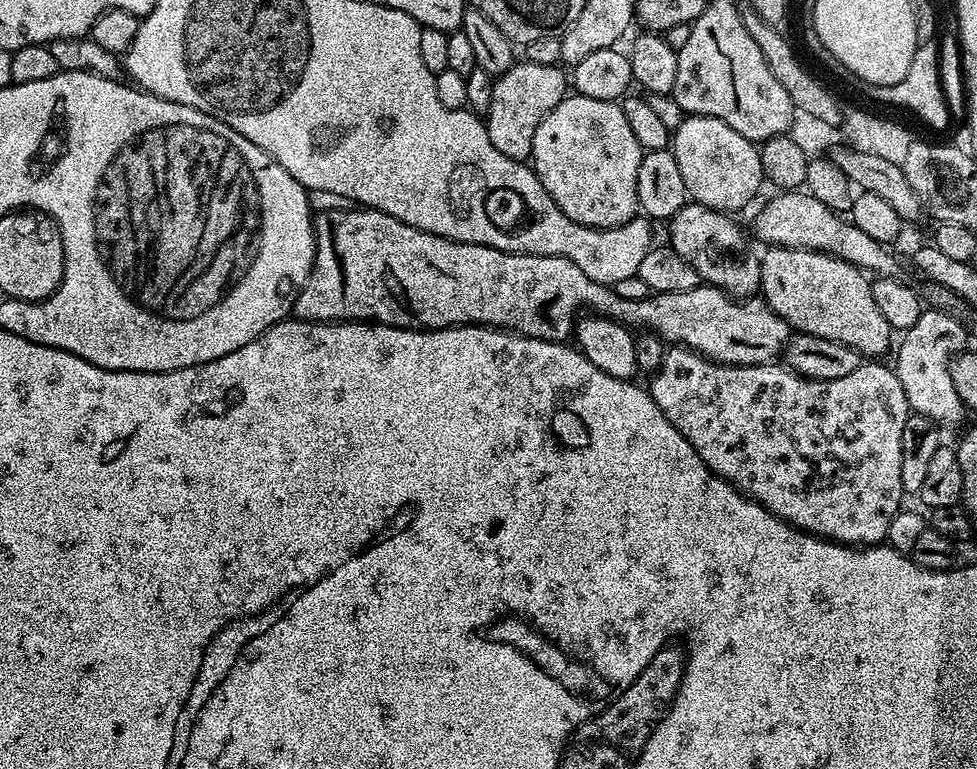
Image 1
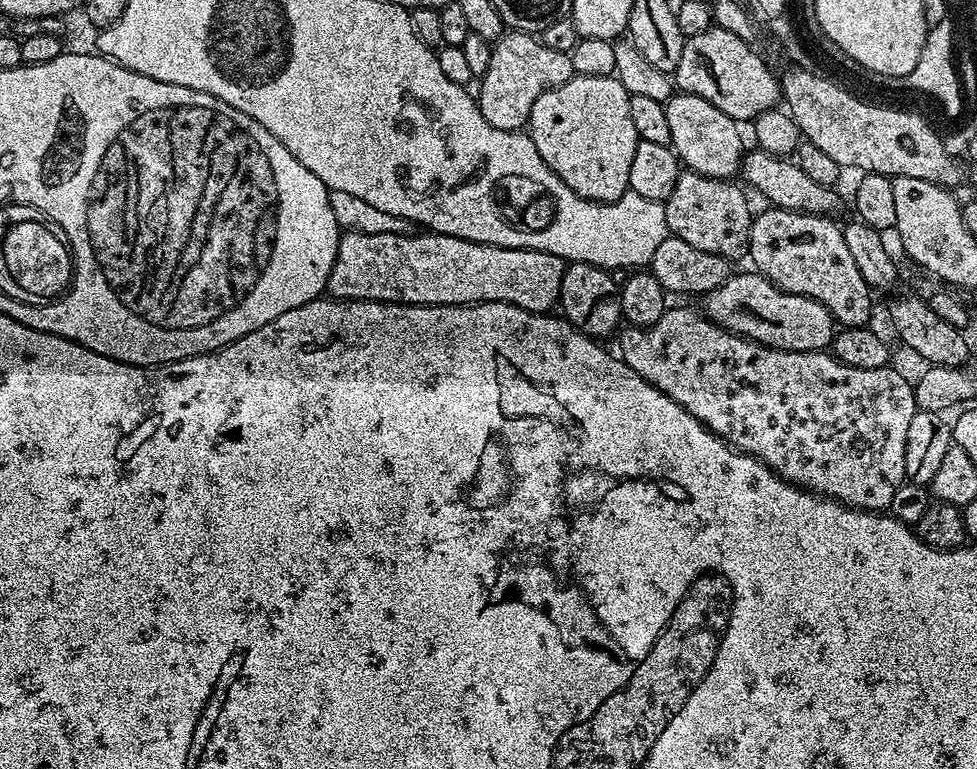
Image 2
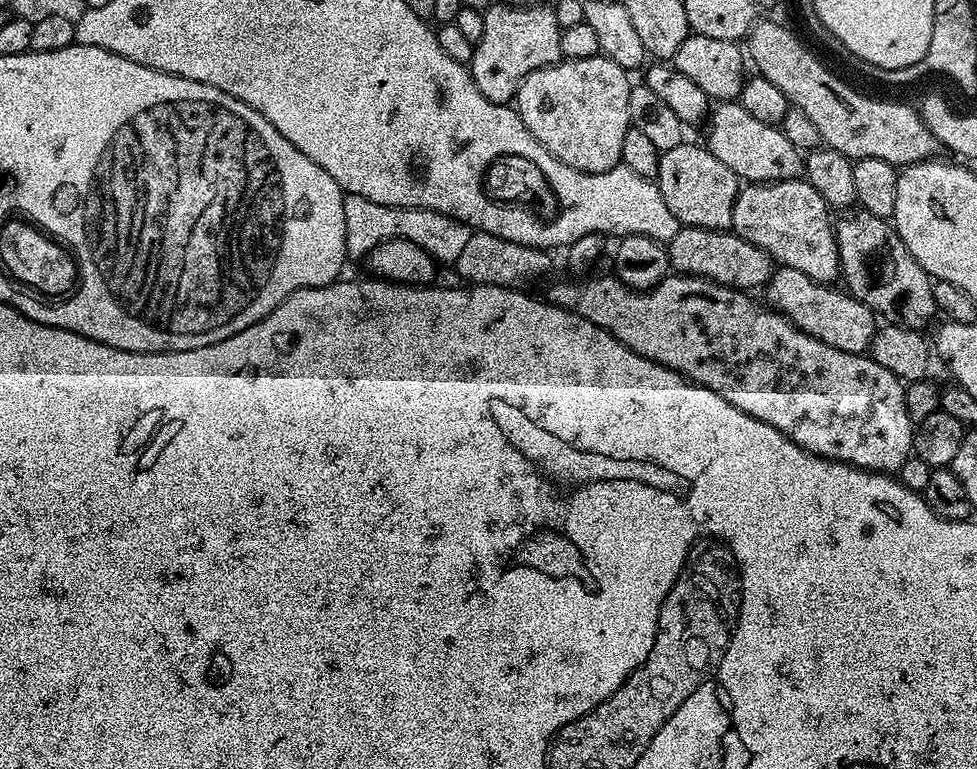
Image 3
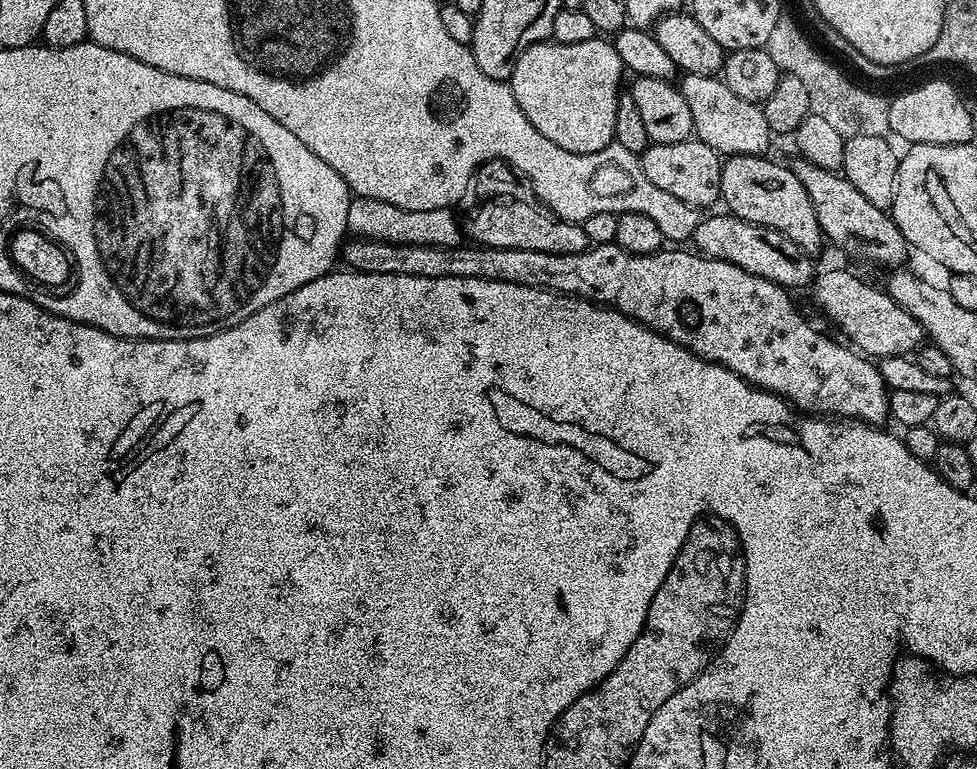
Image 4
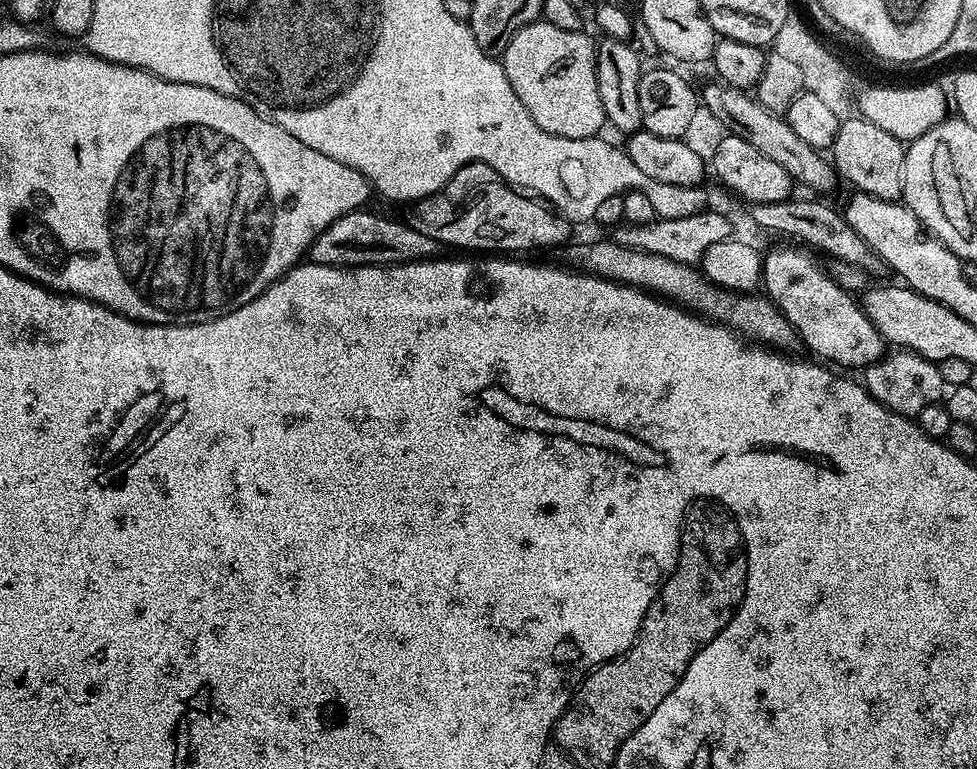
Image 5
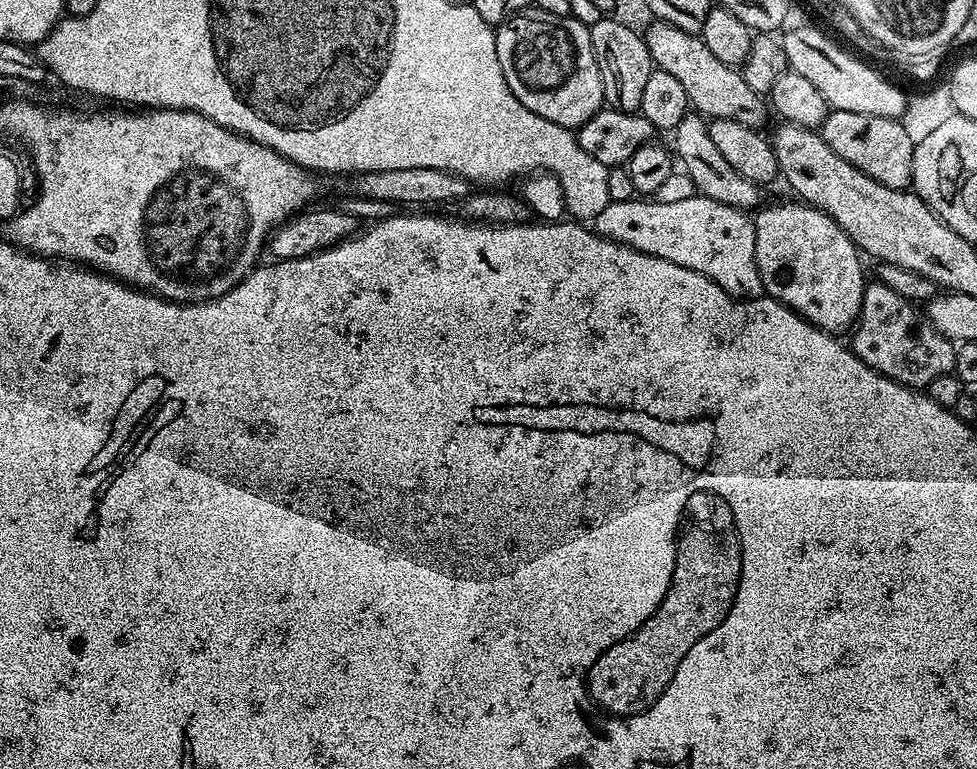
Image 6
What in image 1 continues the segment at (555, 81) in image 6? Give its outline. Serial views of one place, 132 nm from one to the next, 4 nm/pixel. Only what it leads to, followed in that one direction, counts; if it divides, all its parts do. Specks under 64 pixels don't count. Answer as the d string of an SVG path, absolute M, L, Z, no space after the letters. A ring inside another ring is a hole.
M569 94L534 130L530 164L566 218L591 228L617 228L640 212L638 166L644 153L617 101Z

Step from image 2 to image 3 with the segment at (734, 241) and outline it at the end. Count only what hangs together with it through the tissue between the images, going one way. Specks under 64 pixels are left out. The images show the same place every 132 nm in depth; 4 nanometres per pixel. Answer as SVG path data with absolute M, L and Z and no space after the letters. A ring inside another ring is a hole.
M685 142L674 146L674 150L661 152L658 174L654 179L670 214L678 218L681 226L718 232L731 229L734 202L741 190L742 181L703 143Z

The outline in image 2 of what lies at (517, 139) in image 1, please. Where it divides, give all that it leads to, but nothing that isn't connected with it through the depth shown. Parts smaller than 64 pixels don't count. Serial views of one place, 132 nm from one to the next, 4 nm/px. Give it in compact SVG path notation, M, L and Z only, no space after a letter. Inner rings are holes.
M505 31L493 43L490 66L486 66L486 74L478 80L482 118L498 130L514 132L523 129L530 118L530 110L534 110L534 102L538 102L538 94L562 86L562 82L570 82L573 75L569 53L550 50L550 46L543 44L531 32Z

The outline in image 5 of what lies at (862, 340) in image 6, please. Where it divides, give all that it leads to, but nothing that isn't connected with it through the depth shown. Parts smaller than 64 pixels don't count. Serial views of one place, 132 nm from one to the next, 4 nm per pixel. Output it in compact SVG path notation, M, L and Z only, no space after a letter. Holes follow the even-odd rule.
M907 350L889 351L878 362L863 369L864 389L886 410L914 418L925 406L939 404L946 395L946 385L937 361L927 360L917 352Z

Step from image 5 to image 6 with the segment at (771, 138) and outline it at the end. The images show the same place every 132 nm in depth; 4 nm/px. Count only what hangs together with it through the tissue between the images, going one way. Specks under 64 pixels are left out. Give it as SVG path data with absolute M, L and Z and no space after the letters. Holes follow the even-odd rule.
M652 22L648 29L643 29L642 35L652 55L653 65L659 71L678 78L682 90L686 90L689 105L700 116L709 121L730 118L747 128L763 129L763 124L770 117L770 108L765 101L764 104L760 101L763 100L761 93L746 86L743 71L726 66L726 62L718 62L699 35L683 32L663 22Z

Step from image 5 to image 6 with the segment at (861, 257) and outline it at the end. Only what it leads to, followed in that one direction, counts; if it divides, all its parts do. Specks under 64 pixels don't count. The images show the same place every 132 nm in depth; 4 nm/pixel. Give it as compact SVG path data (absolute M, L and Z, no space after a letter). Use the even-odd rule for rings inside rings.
M689 112L685 115L679 126L674 129L672 138L675 157L679 163L680 160L683 163L683 171L694 182L699 195L745 212L753 211L761 205L761 187L738 174L730 162L719 153L719 149L715 148L714 142L710 139L707 121L699 113Z

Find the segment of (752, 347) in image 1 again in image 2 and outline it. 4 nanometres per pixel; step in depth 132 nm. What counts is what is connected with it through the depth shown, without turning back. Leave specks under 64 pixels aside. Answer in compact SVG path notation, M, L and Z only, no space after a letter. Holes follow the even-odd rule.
M345 231L330 270L329 297L338 300L377 300L383 304L481 304L506 302L527 312L551 313L557 307L565 261L529 248L495 248L453 236L435 234L366 234ZM755 270L738 271L724 284L702 296L703 315L720 328L767 348L787 352L822 352L832 343L834 321L830 310L809 296L783 292Z

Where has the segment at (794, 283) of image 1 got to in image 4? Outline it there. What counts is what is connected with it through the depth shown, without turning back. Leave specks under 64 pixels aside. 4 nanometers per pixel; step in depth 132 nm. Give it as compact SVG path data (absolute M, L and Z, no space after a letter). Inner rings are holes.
M767 155L729 156L721 163L720 200L725 204L723 207L738 219L778 231L802 251L816 254L826 237L820 230L818 214L814 214L806 186L798 182L787 163L775 164L768 159Z

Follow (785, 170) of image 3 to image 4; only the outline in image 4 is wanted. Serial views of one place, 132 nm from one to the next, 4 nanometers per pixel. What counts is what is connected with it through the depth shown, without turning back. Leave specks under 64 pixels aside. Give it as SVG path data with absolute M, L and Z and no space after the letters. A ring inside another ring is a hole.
M690 75L681 77L678 87L690 107L694 120L695 137L722 156L761 156L769 150L772 133L766 123L763 109L739 98L724 80L718 76Z

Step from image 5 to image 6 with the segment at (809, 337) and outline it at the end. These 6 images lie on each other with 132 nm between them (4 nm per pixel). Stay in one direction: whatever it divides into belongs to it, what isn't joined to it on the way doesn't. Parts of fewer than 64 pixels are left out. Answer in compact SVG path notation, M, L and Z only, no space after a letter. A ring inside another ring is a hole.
M794 202L765 205L755 213L754 258L763 291L822 331L847 333L860 316L866 287L862 253L822 209Z

